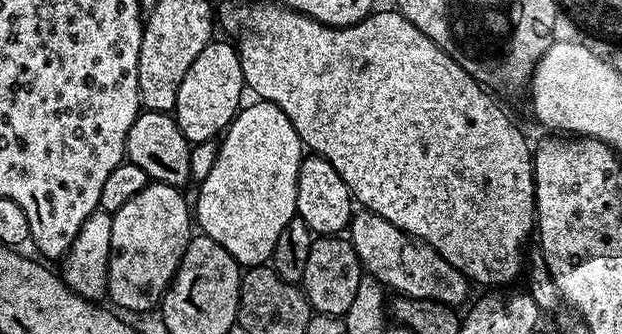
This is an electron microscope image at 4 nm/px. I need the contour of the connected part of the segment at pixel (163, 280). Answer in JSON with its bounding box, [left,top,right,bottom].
[106,181,192,311]

